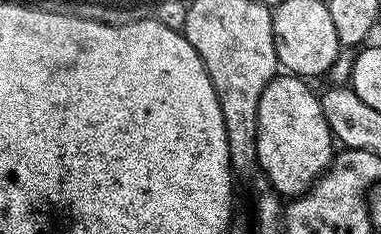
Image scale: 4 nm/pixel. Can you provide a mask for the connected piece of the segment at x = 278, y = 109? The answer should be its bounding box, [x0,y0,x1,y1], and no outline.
[257,75,337,199]

